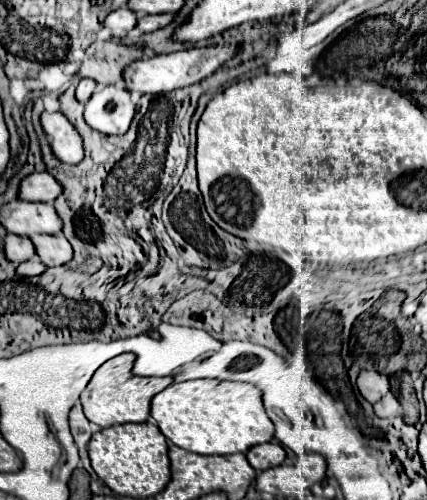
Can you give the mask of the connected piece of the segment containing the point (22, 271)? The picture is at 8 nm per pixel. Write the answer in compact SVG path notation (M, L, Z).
M29 259L17 267L17 273L21 277L35 277L35 275L41 275L43 271L45 271L45 265L39 259Z

